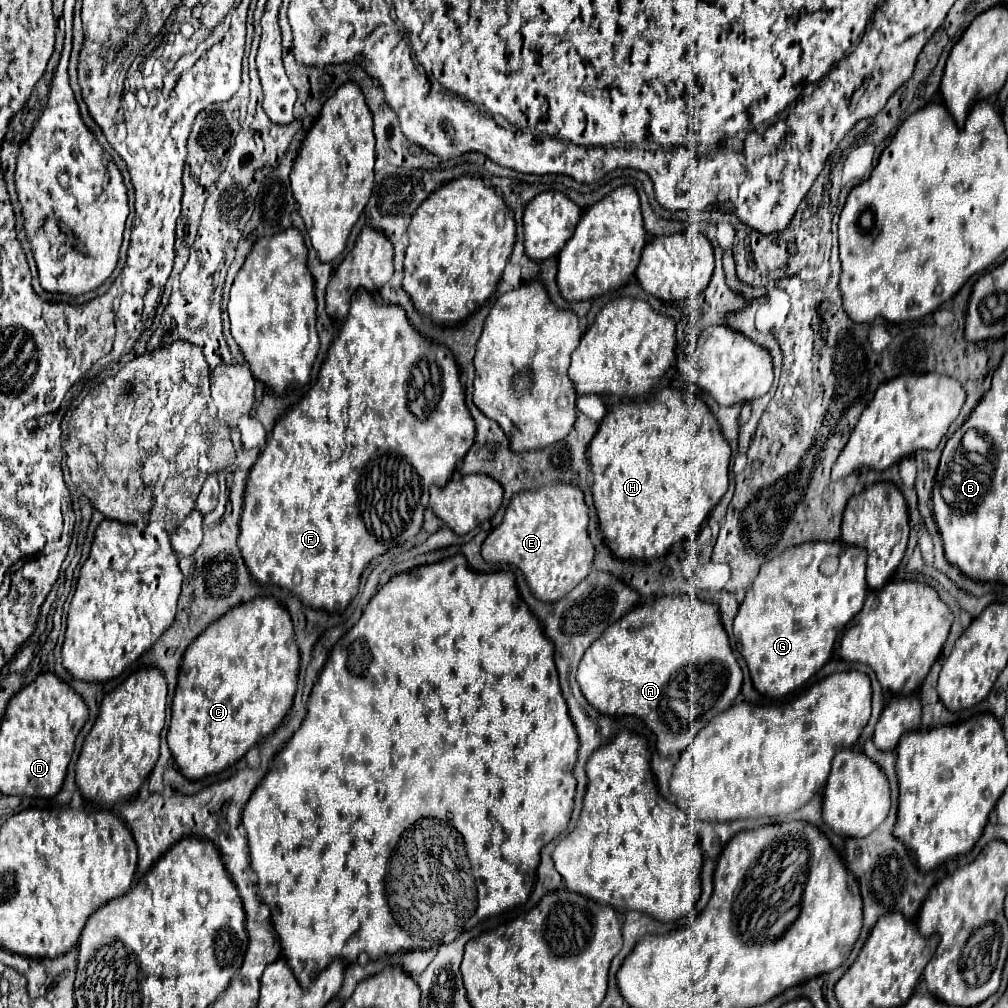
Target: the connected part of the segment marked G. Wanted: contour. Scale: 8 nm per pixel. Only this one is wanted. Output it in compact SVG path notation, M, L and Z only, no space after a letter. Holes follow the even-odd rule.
M840 540L800 544L782 552L774 560L764 562L734 620L734 634L742 640L742 656L750 668L754 688L764 696L780 698L808 682L812 674L830 660L838 634L862 610L866 590L866 552ZM833 557L838 558L840 564L836 572L830 574L826 566L824 569L823 562Z

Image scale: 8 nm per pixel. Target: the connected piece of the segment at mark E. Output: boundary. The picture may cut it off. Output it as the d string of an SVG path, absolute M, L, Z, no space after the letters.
M554 482L538 490L524 490L510 500L502 524L484 540L482 558L486 562L518 566L538 600L556 602L592 570L594 546L588 538L586 526L588 506L580 488Z

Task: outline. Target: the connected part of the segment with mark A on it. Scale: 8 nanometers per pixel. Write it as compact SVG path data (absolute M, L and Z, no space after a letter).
M684 594L684 596L660 596L656 598L652 604L642 604L638 606L636 610L628 612L624 618L620 618L616 624L608 626L608 632L604 632L604 636L600 636L600 640L596 640L588 652L582 656L580 660L580 668L578 668L578 674L576 674L576 680L578 680L578 686L584 694L584 698L600 712L600 714L606 714L606 716L638 716L654 734L656 734L656 748L660 752L660 756L676 756L680 752L684 752L684 748L688 748L688 744L692 744L692 740L696 738L696 734L720 712L728 710L732 706L732 702L736 700L736 696L740 694L740 686L742 686L742 670L740 670L740 664L736 660L736 656L732 654L732 648L730 648L730 640L728 640L728 634L724 632L724 626L720 624L720 614L718 614L718 608L710 602L702 602L690 594Z

